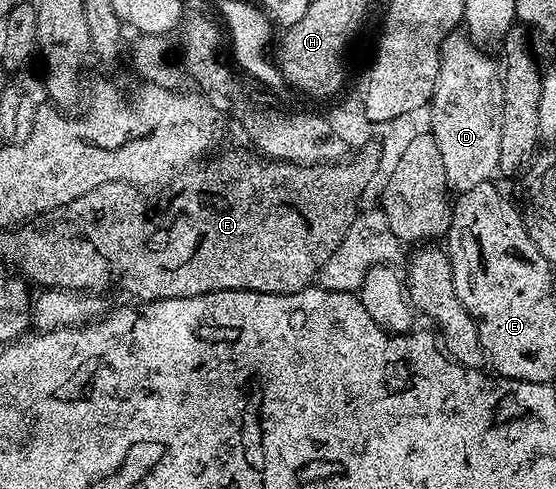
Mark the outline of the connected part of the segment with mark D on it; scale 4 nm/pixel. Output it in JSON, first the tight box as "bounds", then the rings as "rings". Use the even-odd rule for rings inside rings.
{"bounds":[429,32,504,191],"rings":[[[466,32],[449,34],[440,48],[436,88],[430,97],[429,129],[440,144],[446,184],[451,191],[476,188],[499,173],[500,130],[504,120],[504,92],[500,66],[485,54],[483,47]]]}

